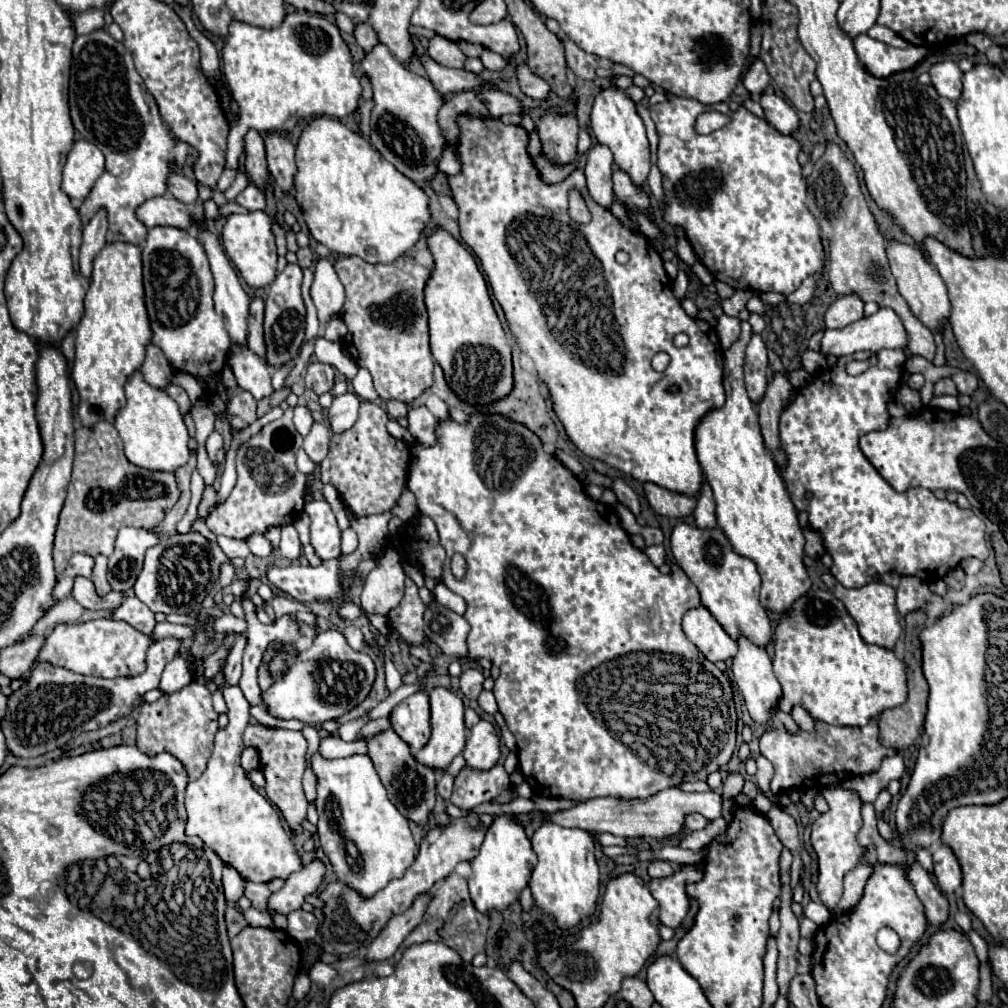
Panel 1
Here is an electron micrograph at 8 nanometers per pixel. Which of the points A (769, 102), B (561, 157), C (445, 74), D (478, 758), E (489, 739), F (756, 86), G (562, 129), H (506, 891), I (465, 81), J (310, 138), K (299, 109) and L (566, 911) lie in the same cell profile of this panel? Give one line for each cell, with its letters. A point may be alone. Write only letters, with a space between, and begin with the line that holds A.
A
B G
C I
D E
F
H
J
K
L

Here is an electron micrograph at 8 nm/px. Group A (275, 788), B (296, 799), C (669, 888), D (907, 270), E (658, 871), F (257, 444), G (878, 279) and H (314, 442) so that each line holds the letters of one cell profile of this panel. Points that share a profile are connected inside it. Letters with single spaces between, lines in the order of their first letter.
A B
C
D
E
F
G
H

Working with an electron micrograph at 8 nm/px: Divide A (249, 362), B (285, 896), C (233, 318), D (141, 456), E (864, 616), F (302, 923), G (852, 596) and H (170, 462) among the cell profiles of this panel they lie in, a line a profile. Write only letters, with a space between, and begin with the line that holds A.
A
B
C
D H
E G
F

